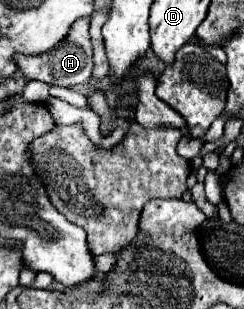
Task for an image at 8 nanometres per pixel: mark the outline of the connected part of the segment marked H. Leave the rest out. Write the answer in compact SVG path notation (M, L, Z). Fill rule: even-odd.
M82 16L80 20L76 20L76 24L72 24L68 36L60 44L56 44L56 48L42 52L42 56L24 56L16 52L18 68L28 80L40 80L46 84L56 84L56 86L66 86L66 88L84 84L92 76L92 68L94 68L92 44L84 44L84 40L88 38L88 26L90 26L90 18Z

